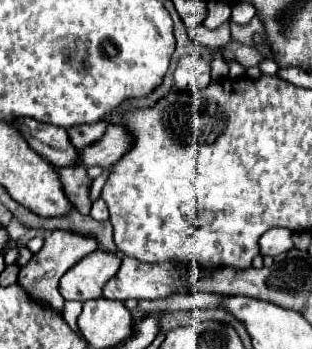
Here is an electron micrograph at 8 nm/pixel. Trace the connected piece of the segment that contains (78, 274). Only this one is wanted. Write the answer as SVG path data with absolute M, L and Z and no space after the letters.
M92 252L76 262L60 280L60 294L66 300L94 300L102 296L104 284L118 272L122 258L106 252Z

